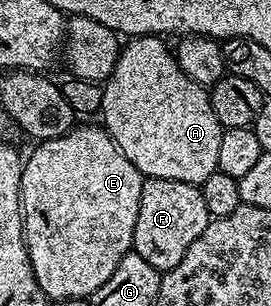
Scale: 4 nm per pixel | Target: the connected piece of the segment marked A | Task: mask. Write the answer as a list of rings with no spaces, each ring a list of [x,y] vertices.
[[[134,36],[127,42],[130,43],[119,49],[116,68],[112,68],[112,76],[104,83],[101,125],[110,133],[120,152],[124,152],[146,178],[195,184],[208,180],[218,168],[216,156],[220,153],[220,136],[224,129],[220,120],[216,120],[216,112],[212,112],[209,89],[196,84],[196,80],[180,68],[175,51],[171,47],[169,50],[161,37]]]

